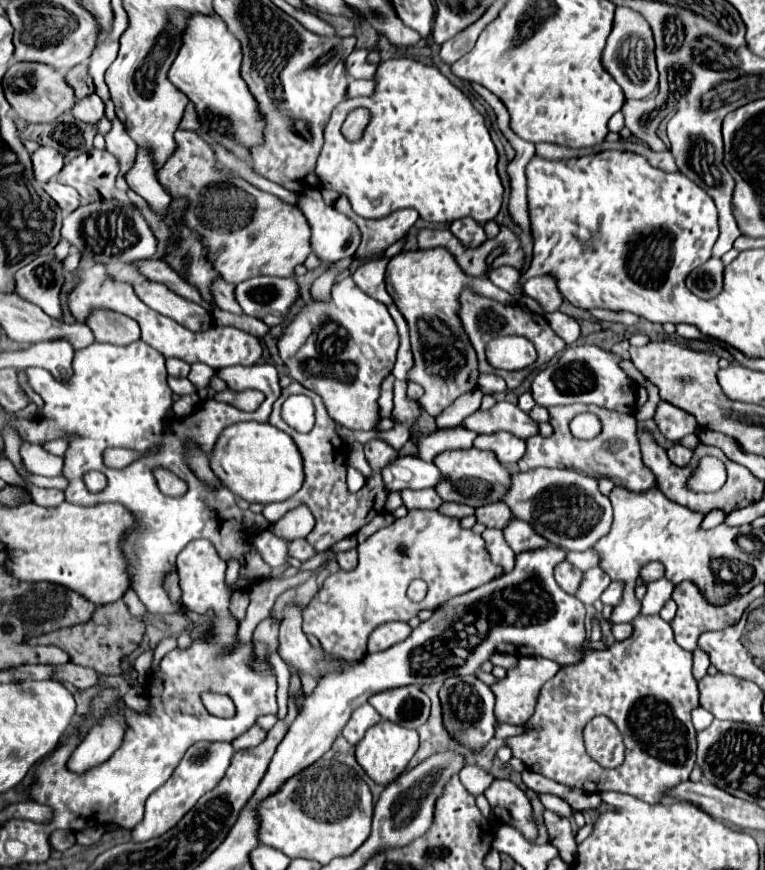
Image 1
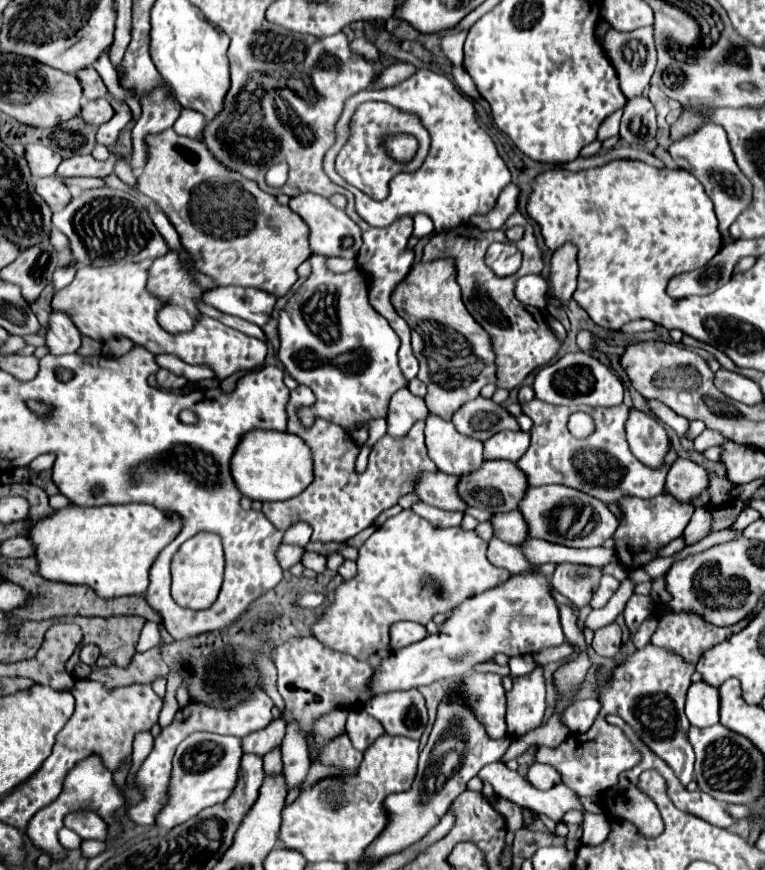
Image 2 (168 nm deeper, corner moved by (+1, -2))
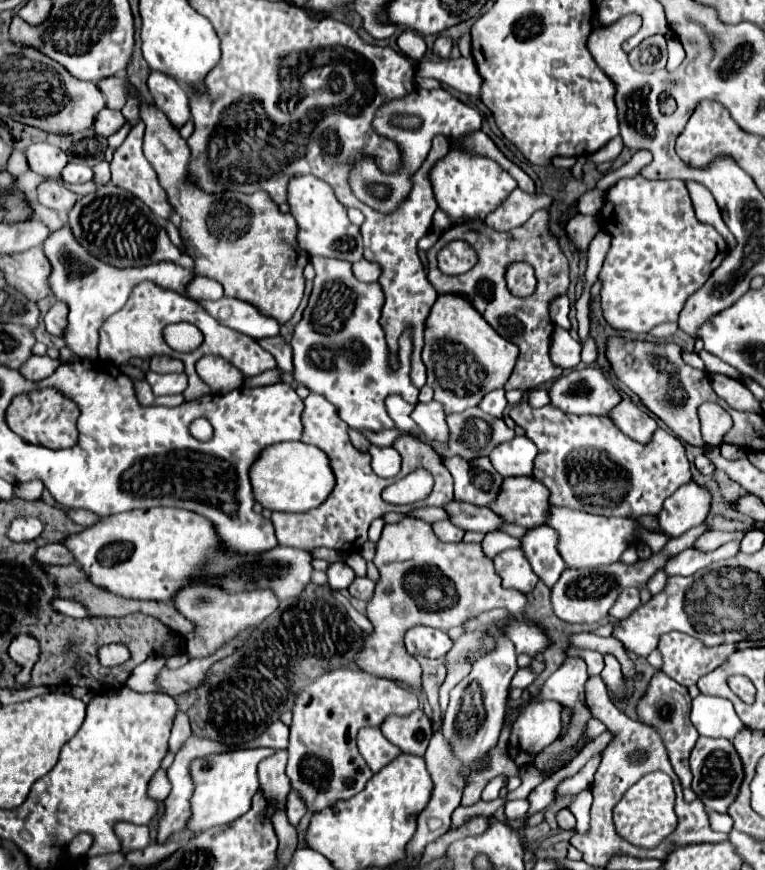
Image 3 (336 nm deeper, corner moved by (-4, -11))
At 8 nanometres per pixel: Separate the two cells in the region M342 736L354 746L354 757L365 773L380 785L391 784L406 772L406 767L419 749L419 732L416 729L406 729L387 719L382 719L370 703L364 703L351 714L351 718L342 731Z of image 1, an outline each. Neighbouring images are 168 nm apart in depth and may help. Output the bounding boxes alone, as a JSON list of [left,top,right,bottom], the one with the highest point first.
[[342,703,381,746],[354,718,419,786]]

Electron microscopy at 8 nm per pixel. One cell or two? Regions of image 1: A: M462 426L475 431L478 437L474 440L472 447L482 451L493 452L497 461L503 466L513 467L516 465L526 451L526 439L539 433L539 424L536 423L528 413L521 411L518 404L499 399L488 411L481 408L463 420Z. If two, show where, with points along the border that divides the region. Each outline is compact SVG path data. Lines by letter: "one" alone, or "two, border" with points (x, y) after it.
A: two, border (478, 434), (504, 430), (525, 440)

